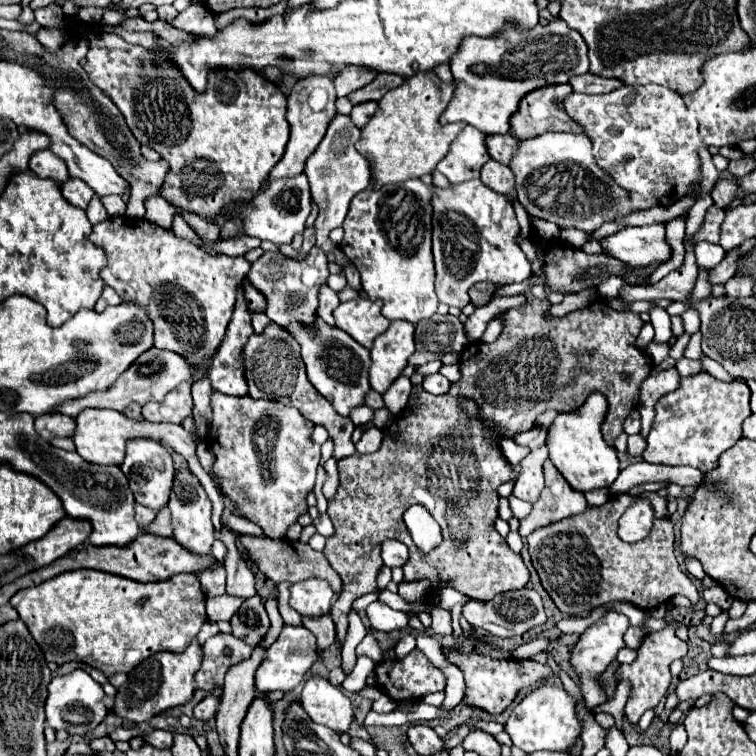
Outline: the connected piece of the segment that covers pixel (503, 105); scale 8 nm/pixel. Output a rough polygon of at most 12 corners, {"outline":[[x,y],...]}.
{"outline":[[562,18],[450,56],[440,116],[508,134],[528,92],[586,74],[584,38]]}

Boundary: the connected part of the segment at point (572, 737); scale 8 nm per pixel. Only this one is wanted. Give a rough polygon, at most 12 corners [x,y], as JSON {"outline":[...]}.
{"outline":[[558,682],[512,708],[504,732],[524,752],[570,752],[576,698]]}

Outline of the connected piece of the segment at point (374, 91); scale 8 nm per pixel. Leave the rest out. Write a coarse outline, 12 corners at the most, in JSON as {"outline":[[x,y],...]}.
{"outline":[[376,76],[352,92],[352,104],[378,102],[388,84],[402,84],[402,76]]}

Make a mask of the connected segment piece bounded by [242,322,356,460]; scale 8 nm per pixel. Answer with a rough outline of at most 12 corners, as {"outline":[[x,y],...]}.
{"outline":[[270,322],[242,348],[248,396],[294,406],[356,451],[354,424],[306,378],[298,342]]}

